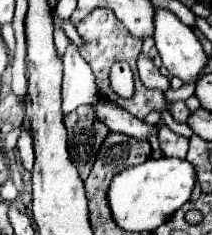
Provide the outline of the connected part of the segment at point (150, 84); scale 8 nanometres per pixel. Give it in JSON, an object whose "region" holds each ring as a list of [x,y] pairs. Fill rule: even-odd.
{"region":[[[140,54],[138,56],[138,74],[140,80],[146,88],[158,88],[162,92],[166,92],[170,88],[170,80],[168,76],[164,76],[152,62],[152,58],[148,54]]]}

